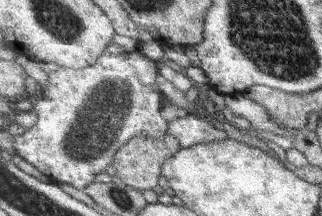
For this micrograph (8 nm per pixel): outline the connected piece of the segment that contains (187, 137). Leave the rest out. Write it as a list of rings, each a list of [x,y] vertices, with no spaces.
[[[195,115],[176,118],[168,123],[168,132],[180,142],[182,148],[192,148],[203,143],[219,142],[229,138],[227,132],[217,128],[214,122]]]

